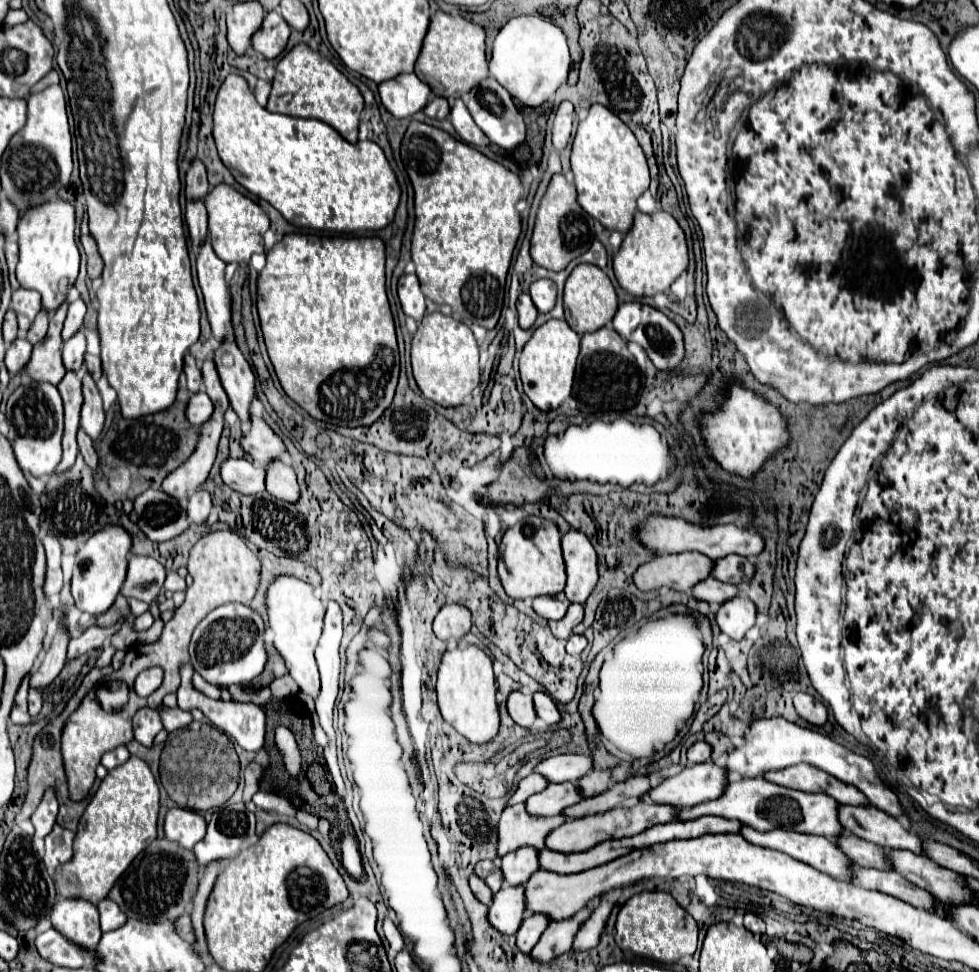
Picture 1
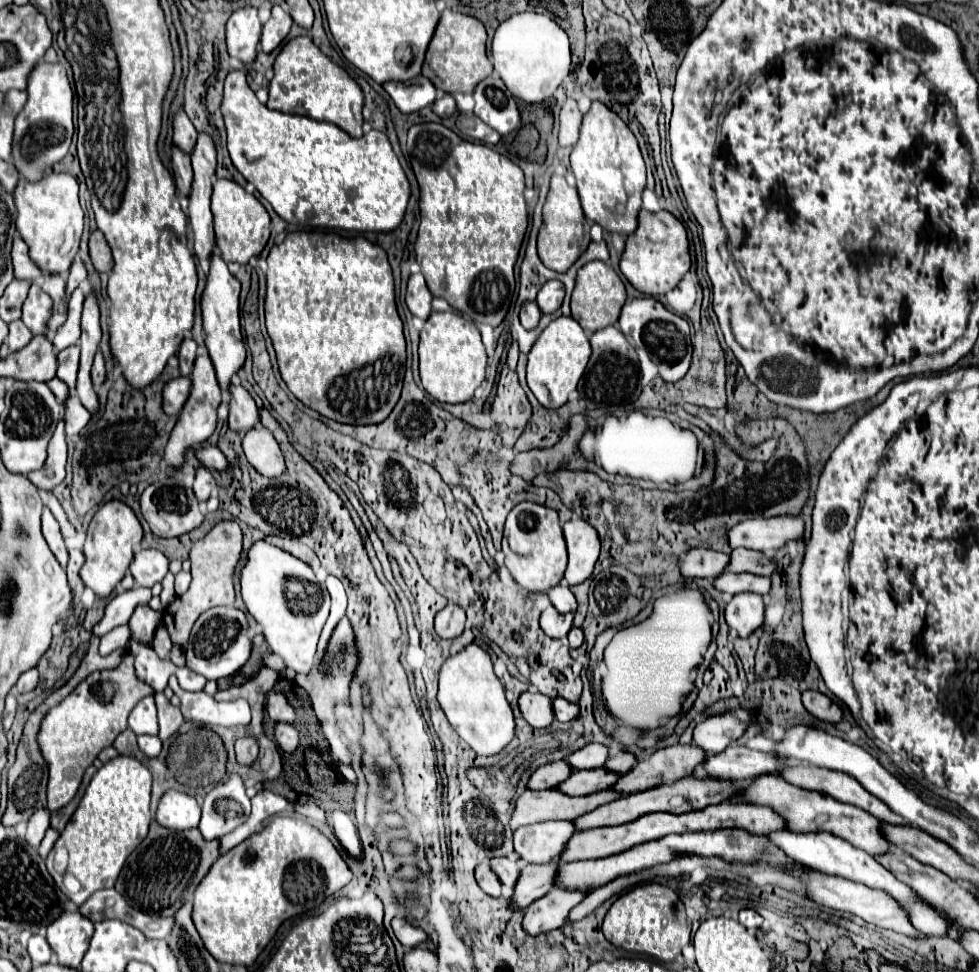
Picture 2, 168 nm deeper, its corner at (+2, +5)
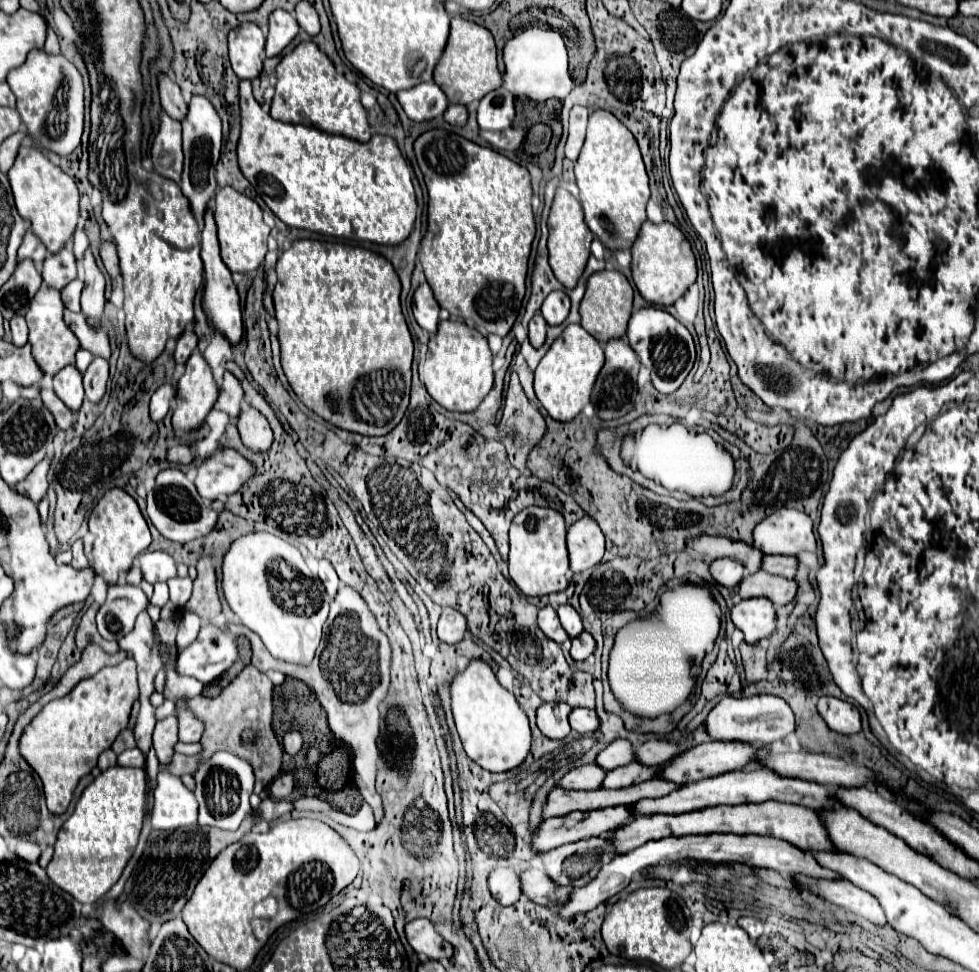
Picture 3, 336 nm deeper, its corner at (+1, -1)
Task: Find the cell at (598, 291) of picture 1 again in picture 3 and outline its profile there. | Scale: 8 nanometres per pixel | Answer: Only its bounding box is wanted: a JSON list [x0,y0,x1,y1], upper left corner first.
[580,269,634,345]

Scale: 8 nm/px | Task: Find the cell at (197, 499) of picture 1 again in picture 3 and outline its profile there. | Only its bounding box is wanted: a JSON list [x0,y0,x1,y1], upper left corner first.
[196,449,254,499]

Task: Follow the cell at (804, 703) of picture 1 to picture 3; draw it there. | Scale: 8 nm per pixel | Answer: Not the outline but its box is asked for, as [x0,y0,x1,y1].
[818,697,860,735]

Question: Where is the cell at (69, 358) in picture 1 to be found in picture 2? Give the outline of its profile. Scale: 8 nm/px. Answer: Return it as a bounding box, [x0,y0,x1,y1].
[57,347,79,391]

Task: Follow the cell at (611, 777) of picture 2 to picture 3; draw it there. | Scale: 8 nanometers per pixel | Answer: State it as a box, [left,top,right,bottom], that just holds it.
[602,761,658,789]

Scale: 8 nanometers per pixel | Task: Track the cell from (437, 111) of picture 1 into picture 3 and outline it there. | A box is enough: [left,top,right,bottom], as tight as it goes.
[444,105,468,127]

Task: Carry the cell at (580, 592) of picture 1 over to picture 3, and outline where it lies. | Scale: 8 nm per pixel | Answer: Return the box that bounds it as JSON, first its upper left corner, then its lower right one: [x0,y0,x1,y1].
[566,517,604,573]

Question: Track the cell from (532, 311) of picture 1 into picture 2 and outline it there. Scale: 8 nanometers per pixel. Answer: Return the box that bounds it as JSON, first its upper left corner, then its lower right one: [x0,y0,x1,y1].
[521,303,541,329]

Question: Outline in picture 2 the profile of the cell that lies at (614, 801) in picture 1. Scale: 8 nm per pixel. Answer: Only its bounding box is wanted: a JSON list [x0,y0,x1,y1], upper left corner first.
[613,745,707,793]

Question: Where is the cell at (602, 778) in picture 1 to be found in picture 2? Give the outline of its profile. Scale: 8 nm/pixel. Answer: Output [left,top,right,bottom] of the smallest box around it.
[607,749,637,773]

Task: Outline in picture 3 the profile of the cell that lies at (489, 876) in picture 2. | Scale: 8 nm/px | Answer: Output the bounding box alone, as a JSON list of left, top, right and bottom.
[488,865,520,905]

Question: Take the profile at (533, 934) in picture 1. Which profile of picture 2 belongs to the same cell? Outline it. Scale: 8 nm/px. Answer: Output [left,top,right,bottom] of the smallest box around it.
[525,887,587,935]

